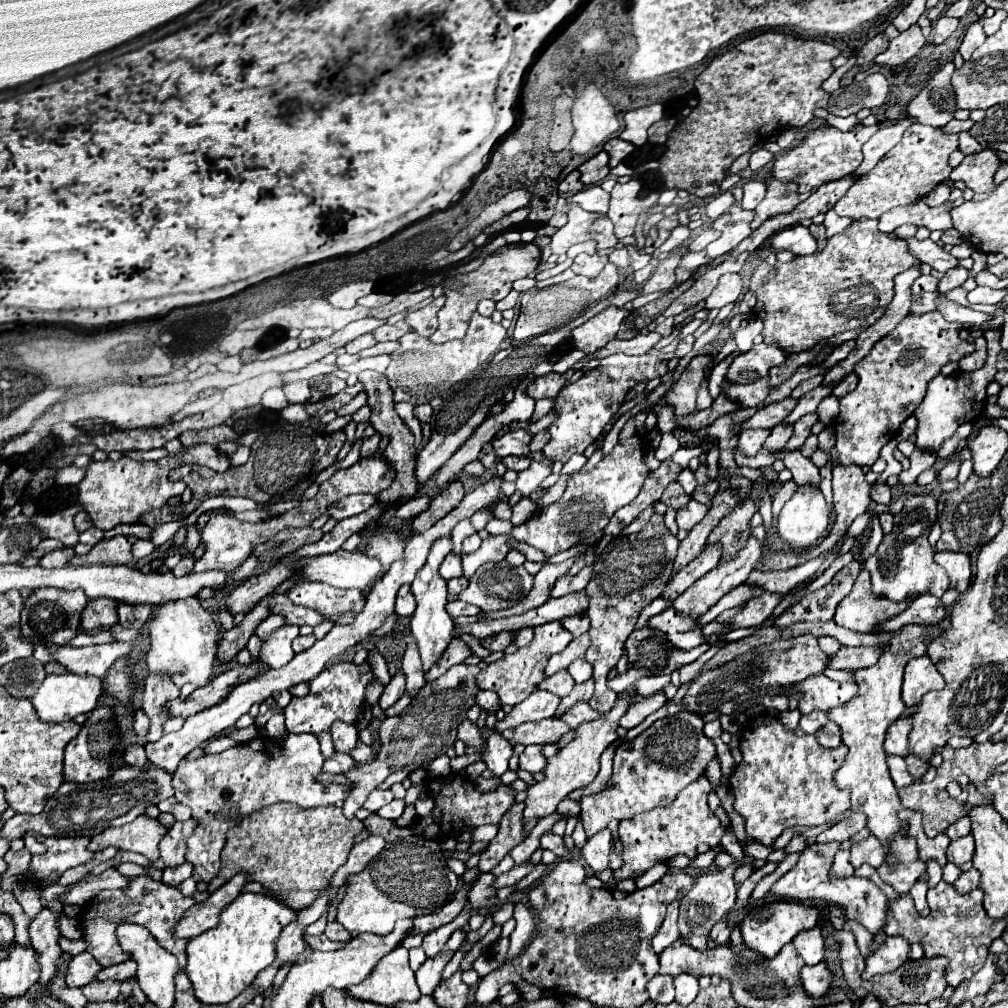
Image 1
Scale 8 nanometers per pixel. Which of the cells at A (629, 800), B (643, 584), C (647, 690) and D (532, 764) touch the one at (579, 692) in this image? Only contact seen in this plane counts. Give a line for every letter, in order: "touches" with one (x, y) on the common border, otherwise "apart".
A: apart
B: touches (593, 689)
C: apart
D: apart

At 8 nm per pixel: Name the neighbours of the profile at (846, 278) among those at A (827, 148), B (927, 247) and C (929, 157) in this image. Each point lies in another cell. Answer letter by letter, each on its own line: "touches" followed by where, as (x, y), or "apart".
A: apart
B: touches (912, 253)
C: touches (865, 217)

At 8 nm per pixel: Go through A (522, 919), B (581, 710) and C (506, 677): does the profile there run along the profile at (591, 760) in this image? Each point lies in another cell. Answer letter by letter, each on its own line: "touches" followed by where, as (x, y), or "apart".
A: apart
B: touches (590, 721)
C: apart

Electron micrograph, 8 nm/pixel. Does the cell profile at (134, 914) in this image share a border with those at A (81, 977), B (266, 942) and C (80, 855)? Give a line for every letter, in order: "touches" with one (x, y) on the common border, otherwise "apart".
A: touches (94, 958)
B: touches (185, 955)
C: apart

